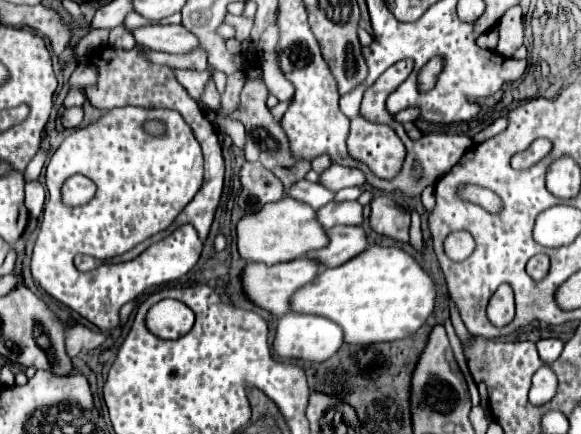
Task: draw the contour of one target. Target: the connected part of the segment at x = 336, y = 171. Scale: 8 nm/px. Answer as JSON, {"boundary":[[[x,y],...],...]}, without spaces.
{"boundary":[[[334,163],[320,175],[318,183],[326,185],[326,189],[332,189],[336,193],[336,191],[340,191],[344,187],[362,187],[366,183],[366,179],[364,179],[362,171],[342,167],[342,165]]]}

